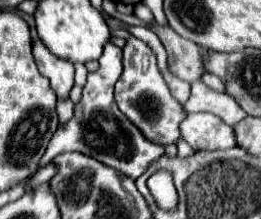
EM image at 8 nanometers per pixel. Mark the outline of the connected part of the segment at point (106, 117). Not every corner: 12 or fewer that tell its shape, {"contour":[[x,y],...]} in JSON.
{"contour":[[106,42],[74,118],[40,160],[82,152],[136,180],[160,144],[116,106],[122,50]]}

